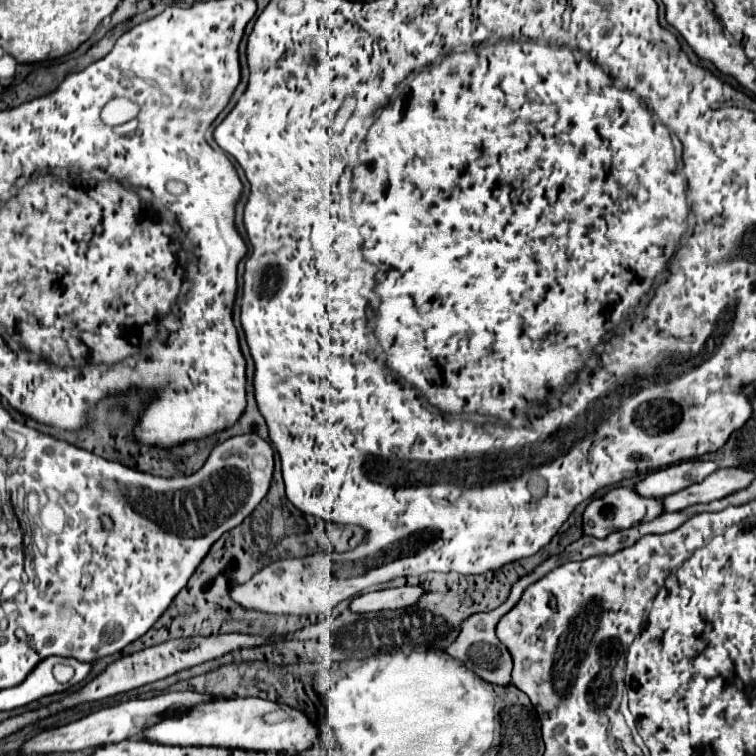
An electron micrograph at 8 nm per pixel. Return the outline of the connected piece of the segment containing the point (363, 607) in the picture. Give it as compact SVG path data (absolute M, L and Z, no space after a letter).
M397 587L383 589L373 593L361 593L349 601L349 611L353 613L371 613L381 609L401 609L413 605L423 589L419 587Z

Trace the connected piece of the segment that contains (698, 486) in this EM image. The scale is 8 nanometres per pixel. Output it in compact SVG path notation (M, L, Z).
M737 467L719 469L719 471L711 473L705 481L695 483L669 497L663 497L661 499L663 511L681 511L681 509L697 505L697 503L709 503L715 499L723 499L725 495L747 487L753 479L755 479L755 475L745 469L737 469Z

